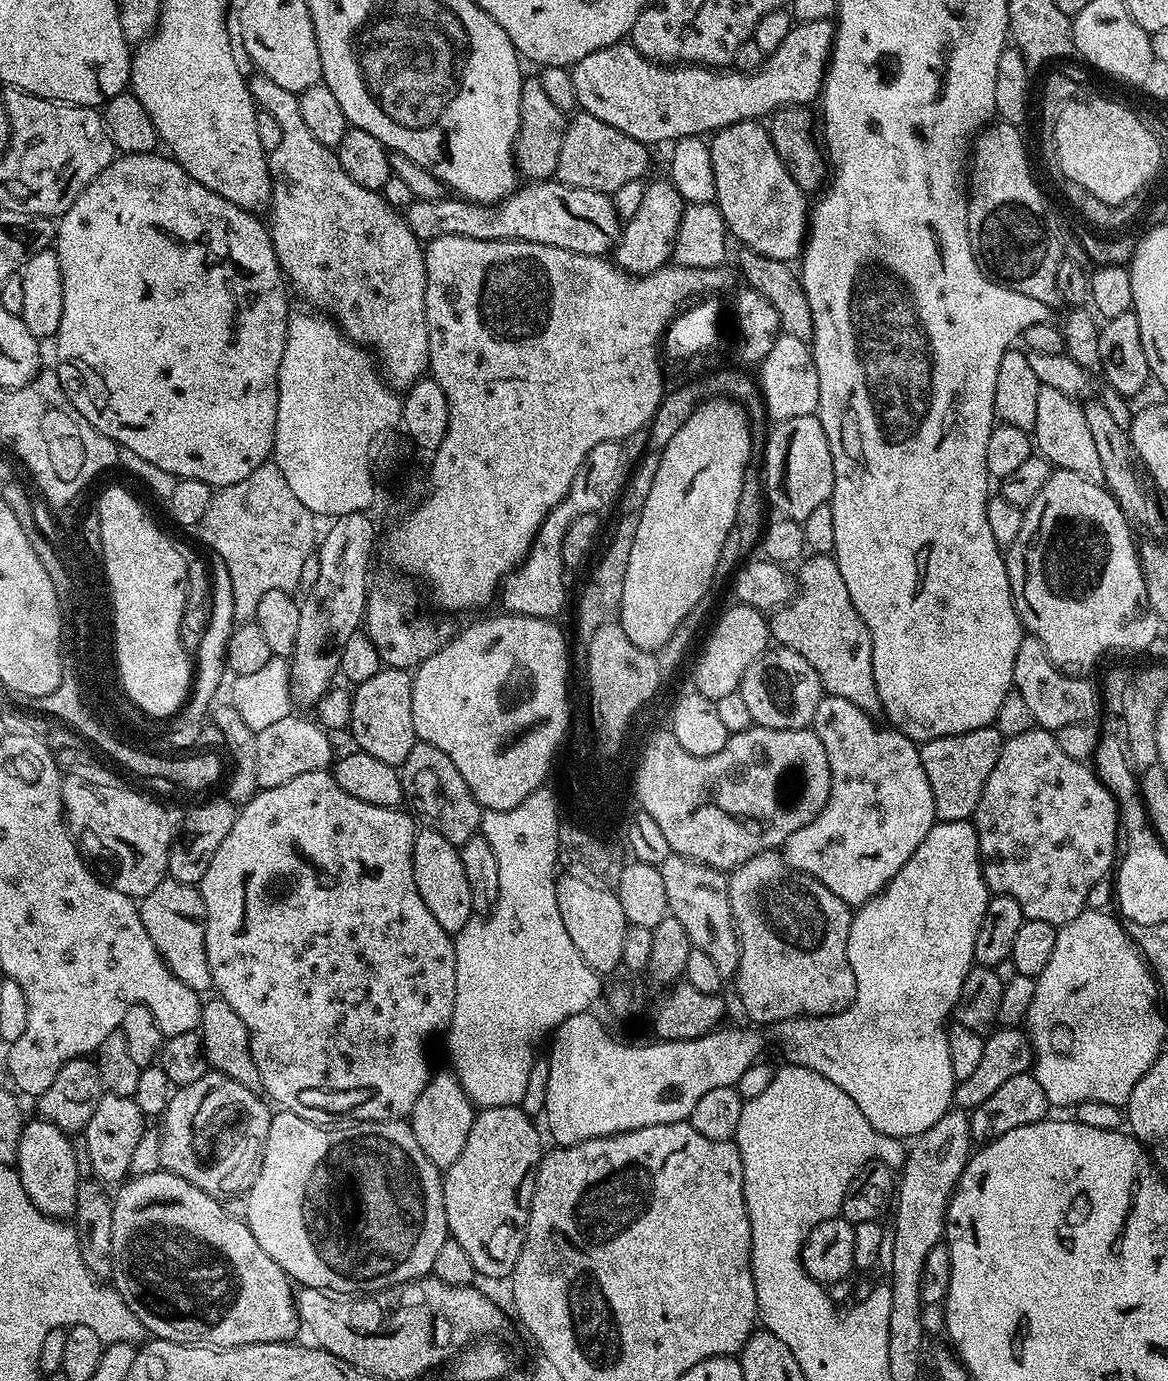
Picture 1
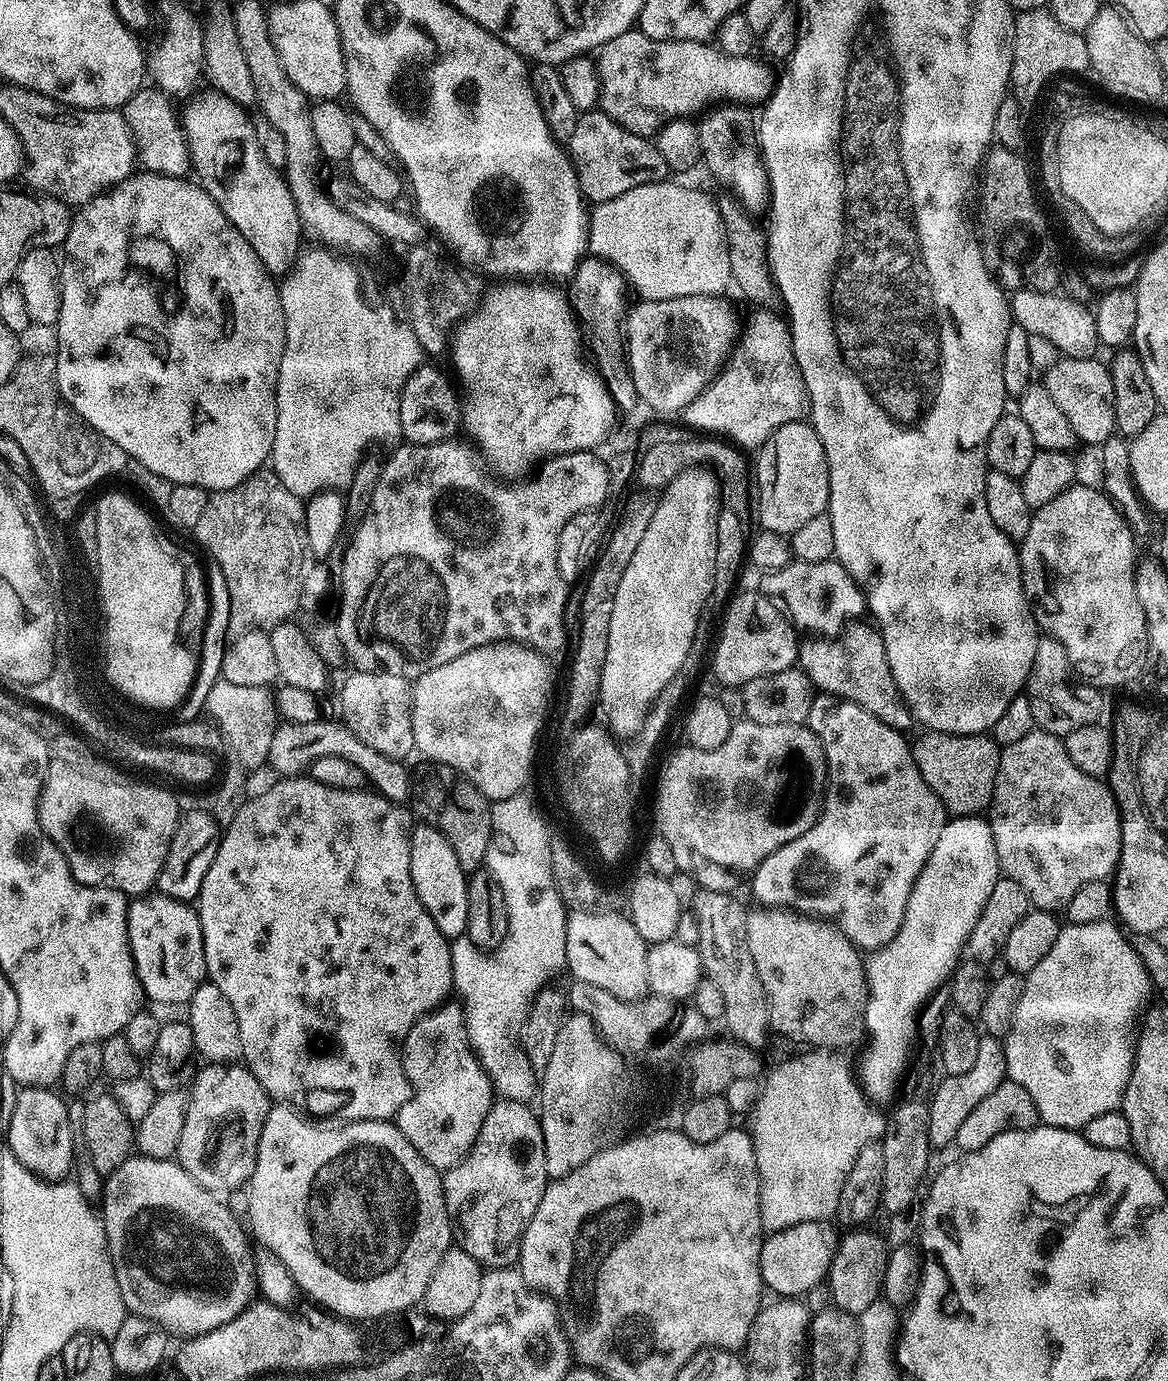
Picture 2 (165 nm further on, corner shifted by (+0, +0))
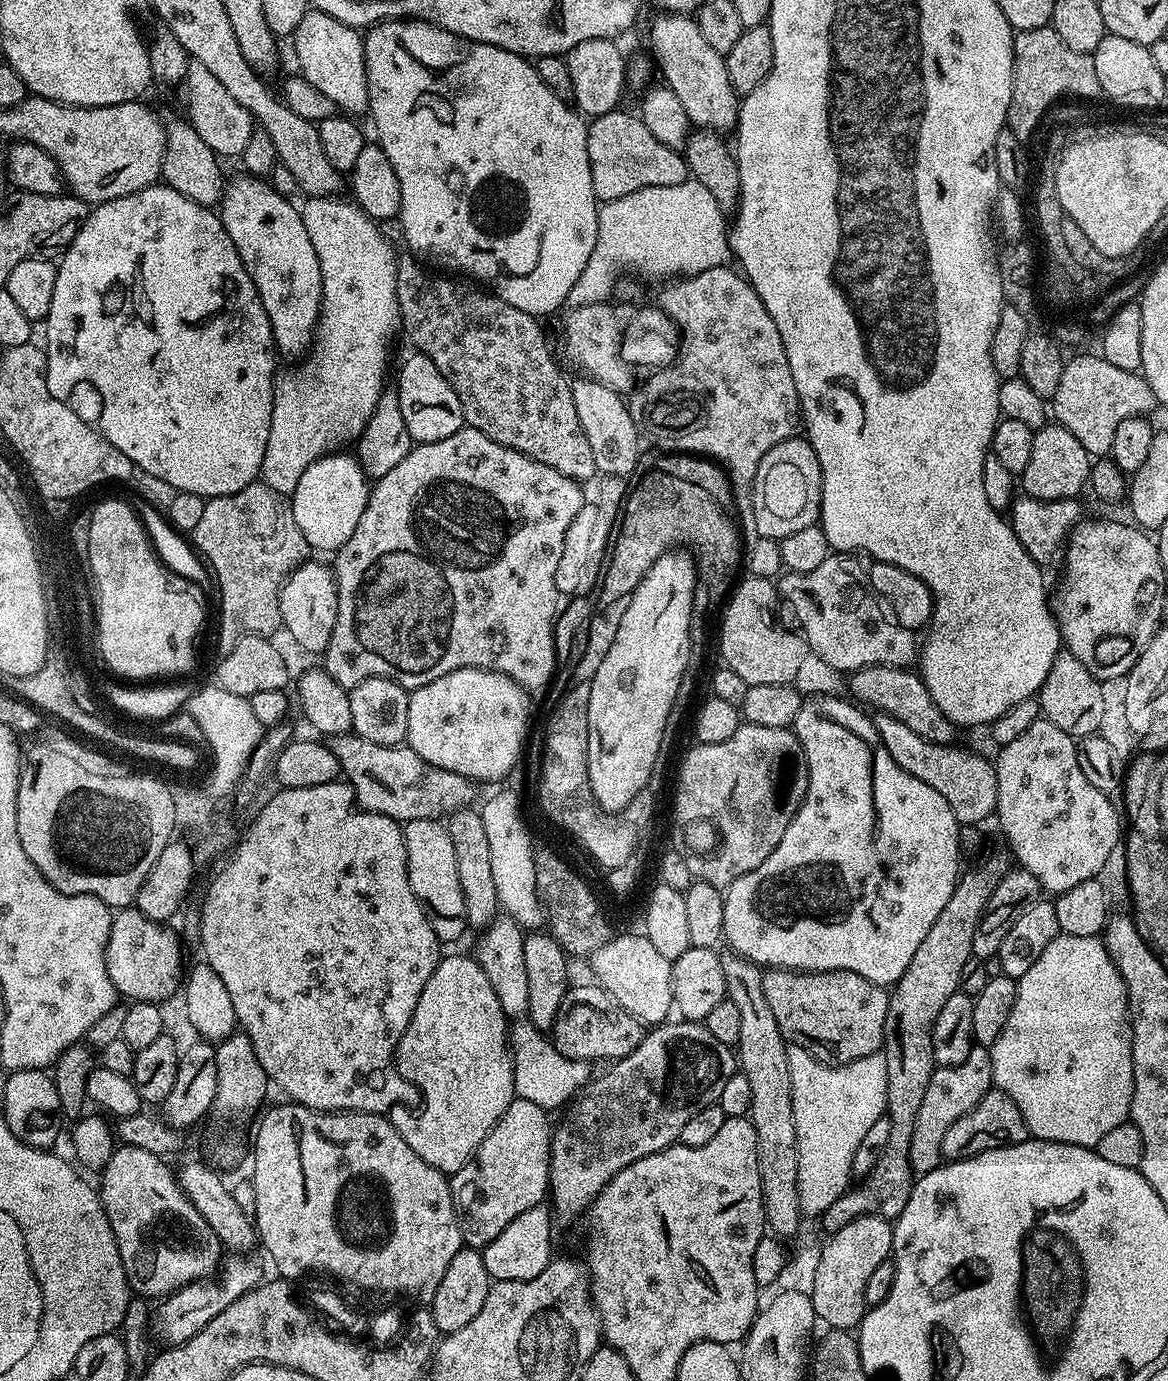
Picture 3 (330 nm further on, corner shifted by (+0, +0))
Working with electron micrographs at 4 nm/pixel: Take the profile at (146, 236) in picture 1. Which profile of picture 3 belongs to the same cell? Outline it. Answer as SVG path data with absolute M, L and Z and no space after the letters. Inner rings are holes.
M157 182L150 185L149 188L138 190L134 194L126 194L122 198L114 198L113 200L107 200L105 204L95 205L95 207L89 211L86 222L78 230L76 237L72 239L72 243L69 244L67 248L63 249L59 259L60 258L61 260L58 260L58 267L56 270L56 281L54 282L54 302L50 302L50 310L46 317L47 324L49 323L46 351L48 354L48 385L50 386L50 394L54 394L54 398L68 402L73 399L71 397L72 391L74 391L79 384L93 384L93 386L96 387L97 394L100 395L100 422L98 422L100 433L102 433L111 444L118 446L118 450L122 450L122 454L126 454L126 458L130 458L130 462L133 466L146 470L146 474L155 474L157 478L162 478L162 482L170 482L170 486L174 486L177 492L189 492L190 494L198 494L205 498L214 496L233 496L238 490L242 490L248 484L253 483L253 481L260 476L262 458L266 454L266 442L270 438L272 393L274 391L274 377L277 375L276 360L278 361L278 353L276 350L276 343L272 337L270 318L262 306L262 298L258 294L258 290L254 286L254 282L250 278L250 274L242 262L242 258L238 258L238 250L234 246L234 242L230 242L230 234L226 234L226 226L220 221L219 215L217 215L211 207L194 202L190 198L186 198L186 194L178 194L178 190L168 187L168 185L163 182Z

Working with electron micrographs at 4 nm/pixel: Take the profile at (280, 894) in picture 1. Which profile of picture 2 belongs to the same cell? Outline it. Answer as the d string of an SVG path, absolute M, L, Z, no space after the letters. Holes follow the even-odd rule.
M280 778L277 781L265 792L248 798L235 815L234 822L223 829L214 862L210 862L206 878L202 878L198 911L206 950L207 979L222 990L226 1002L230 1002L234 1010L234 1018L238 1018L240 1055L244 1067L252 1071L258 1082L262 1082L273 1101L291 1106L312 1118L332 1116L336 1112L340 1122L391 1121L412 1097L412 1084L404 1072L402 1059L406 1034L410 1034L421 1018L435 1012L454 992L451 943L442 930L434 926L434 918L426 914L426 906L418 902L418 894L410 878L413 813L409 809L408 813L403 803L388 800L375 790L347 792L322 786L322 782L311 778Z

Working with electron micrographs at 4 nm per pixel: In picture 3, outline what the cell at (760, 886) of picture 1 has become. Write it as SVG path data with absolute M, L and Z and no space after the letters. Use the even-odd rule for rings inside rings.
M773 968L764 972L764 993L766 994L766 1002L770 1002L770 1010L774 1010L774 1022L778 1022L778 1030L784 1035L785 1041L788 1044L796 1044L799 1048L805 1048L815 1060L821 1060L823 1064L833 1066L849 1064L883 1049L889 993L881 985L870 982L858 974L847 972L846 970L834 970L833 972L790 972L787 968Z

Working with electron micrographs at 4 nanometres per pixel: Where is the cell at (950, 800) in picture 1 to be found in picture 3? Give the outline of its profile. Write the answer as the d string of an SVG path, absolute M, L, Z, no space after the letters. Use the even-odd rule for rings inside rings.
M883 714L877 715L874 720L882 746L906 770L906 774L914 774L918 782L926 782L933 790L938 790L942 798L946 798L950 810L954 810L956 820L961 826L980 824L987 816L991 817L998 802L998 782L996 770L991 759L979 756L968 748L956 748L955 743L939 744L922 738L922 734L914 734L910 726L902 726L898 718L890 718Z

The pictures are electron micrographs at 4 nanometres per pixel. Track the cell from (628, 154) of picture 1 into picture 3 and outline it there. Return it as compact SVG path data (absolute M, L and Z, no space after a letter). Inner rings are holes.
M617 110L610 114L602 114L595 117L588 124L588 153L590 154L590 178L594 182L594 194L597 201L607 202L610 200L617 200L618 198L626 198L626 194L634 194L634 190L642 190L643 188L649 188L650 186L678 186L679 184L685 184L690 179L690 173L688 171L688 164L684 160L683 155L677 149L670 146L664 146L662 142L658 142L658 138L654 138L654 134L650 134L650 130L646 130L646 122L640 120L639 115L633 114L632 116L625 110Z

